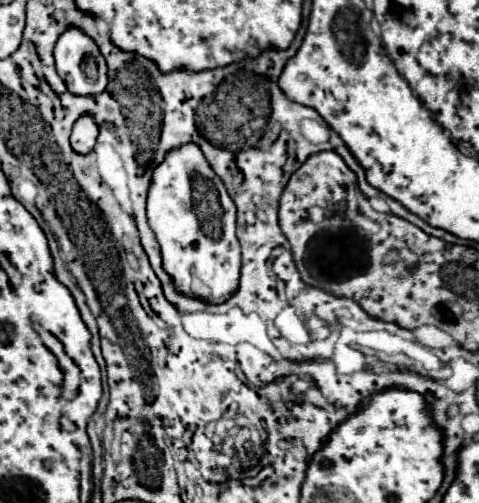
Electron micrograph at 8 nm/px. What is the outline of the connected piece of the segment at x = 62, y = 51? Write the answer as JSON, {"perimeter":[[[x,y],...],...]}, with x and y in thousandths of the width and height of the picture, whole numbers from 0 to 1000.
{"perimeter":[[[144,56],[140,64],[132,64],[123,72],[119,91],[115,91],[115,131],[119,131],[119,147],[136,163],[140,179],[157,191],[203,191],[223,171],[219,115],[211,111],[198,83],[161,56]]]}

